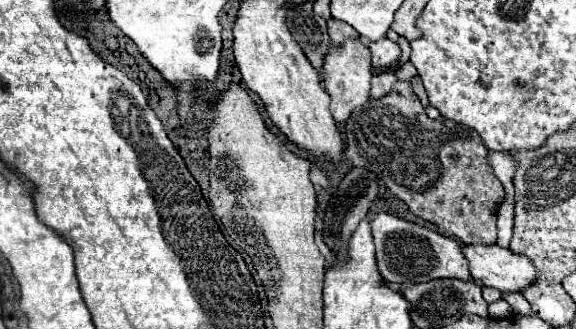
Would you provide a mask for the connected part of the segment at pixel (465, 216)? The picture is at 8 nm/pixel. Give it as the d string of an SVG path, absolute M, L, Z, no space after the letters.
M397 81L389 95L369 99L367 105L355 109L345 123L345 131L347 159L353 167L365 167L377 173L387 189L407 203L411 213L433 223L441 233L457 237L465 245L493 245L497 241L497 209L505 197L505 189L489 165L489 149L473 129L449 119L429 119L409 81Z

